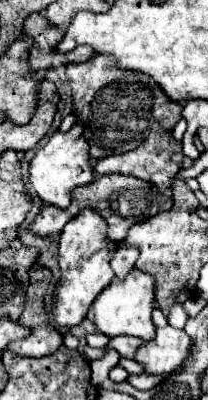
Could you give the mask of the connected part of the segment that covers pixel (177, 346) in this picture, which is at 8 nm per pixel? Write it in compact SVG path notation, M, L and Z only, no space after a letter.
M167 325L157 328L155 339L143 343L135 351L133 359L149 375L167 375L173 373L183 363L189 347L191 347L189 335L181 329Z

